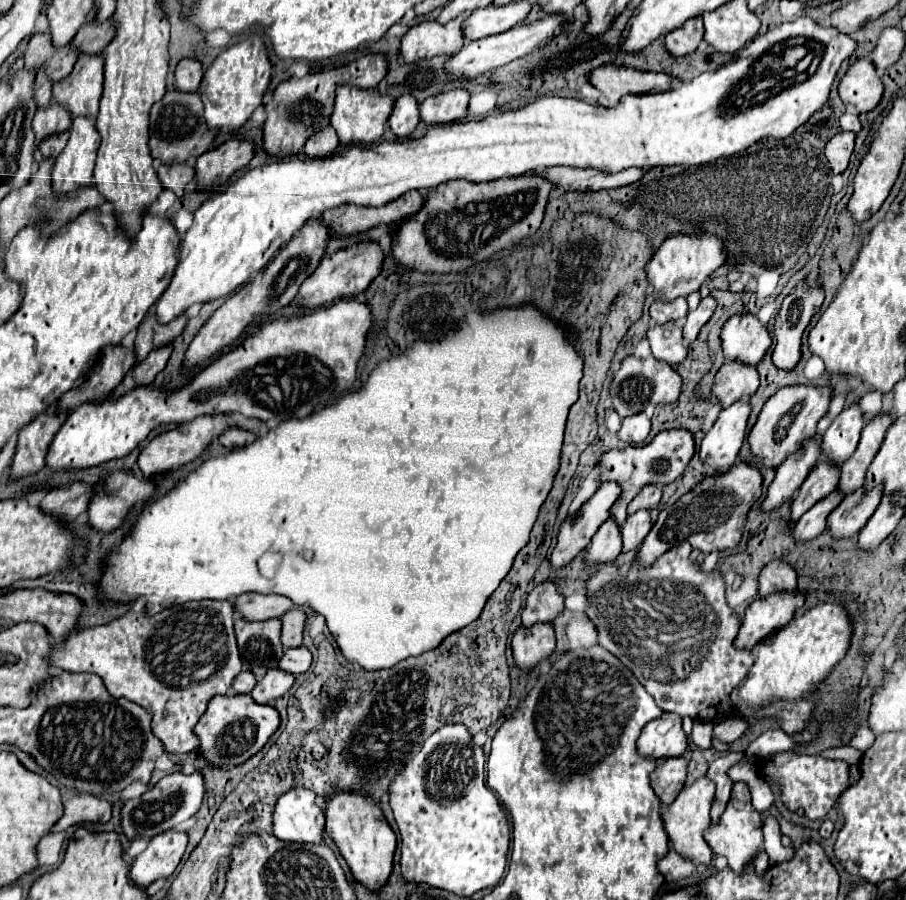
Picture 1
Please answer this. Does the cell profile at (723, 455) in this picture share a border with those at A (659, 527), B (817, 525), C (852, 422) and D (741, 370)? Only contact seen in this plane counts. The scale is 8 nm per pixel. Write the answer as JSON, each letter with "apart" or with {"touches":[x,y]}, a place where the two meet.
{"A":{"touches":[728,468]},"B":"apart","C":"apart","D":{"touches":[735,401]}}

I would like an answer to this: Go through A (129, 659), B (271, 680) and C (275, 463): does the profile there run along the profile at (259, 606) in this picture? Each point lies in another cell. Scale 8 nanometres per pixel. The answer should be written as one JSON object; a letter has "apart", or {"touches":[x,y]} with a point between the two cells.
{"A":{"touches":[232,608]},"B":"apart","C":{"touches":[265,594]}}

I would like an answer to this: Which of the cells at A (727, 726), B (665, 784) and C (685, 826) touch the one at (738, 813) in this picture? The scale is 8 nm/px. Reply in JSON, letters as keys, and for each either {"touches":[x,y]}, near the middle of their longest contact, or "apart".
{"A":"apart","B":"apart","C":{"touches":[706,840]}}

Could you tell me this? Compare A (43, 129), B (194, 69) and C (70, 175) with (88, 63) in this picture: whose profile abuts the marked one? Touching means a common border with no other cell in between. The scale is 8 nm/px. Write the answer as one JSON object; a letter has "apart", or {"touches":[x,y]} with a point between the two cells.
{"A":{"touches":[65,106]},"B":"apart","C":{"touches":[84,115]}}

